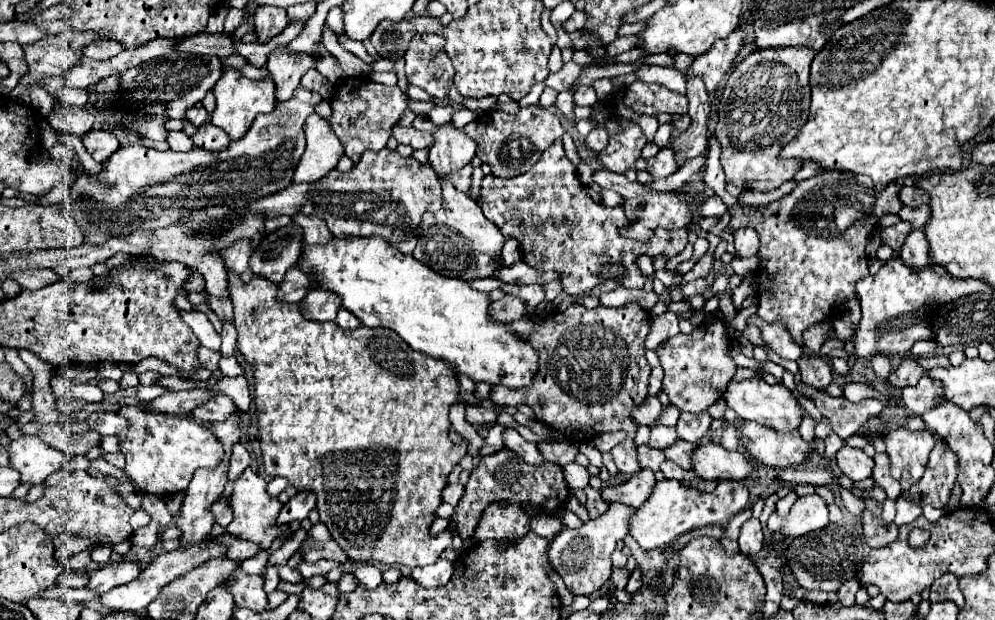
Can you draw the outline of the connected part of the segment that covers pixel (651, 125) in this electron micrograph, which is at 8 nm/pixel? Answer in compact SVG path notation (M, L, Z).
M622 110L622 116L628 116L628 118L632 118L634 122L638 122L638 126L642 128L642 132L646 134L646 138L648 138L648 142L654 142L654 134L656 134L656 130L658 130L658 120L654 118L654 116L636 116L636 114L632 114L630 110Z

